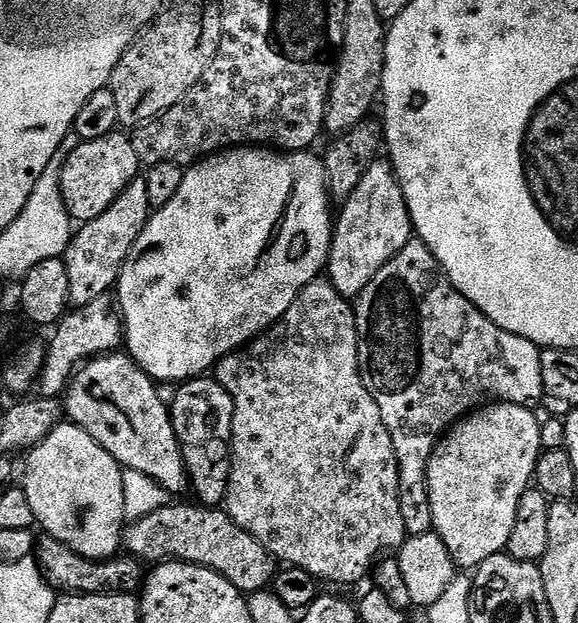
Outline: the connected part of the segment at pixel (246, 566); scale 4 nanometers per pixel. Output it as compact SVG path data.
M166 504L132 523L123 534L124 549L145 564L186 562L202 566L223 576L240 594L246 596L268 591L275 577L273 555L261 547L259 540L234 524L224 509L192 505Z

